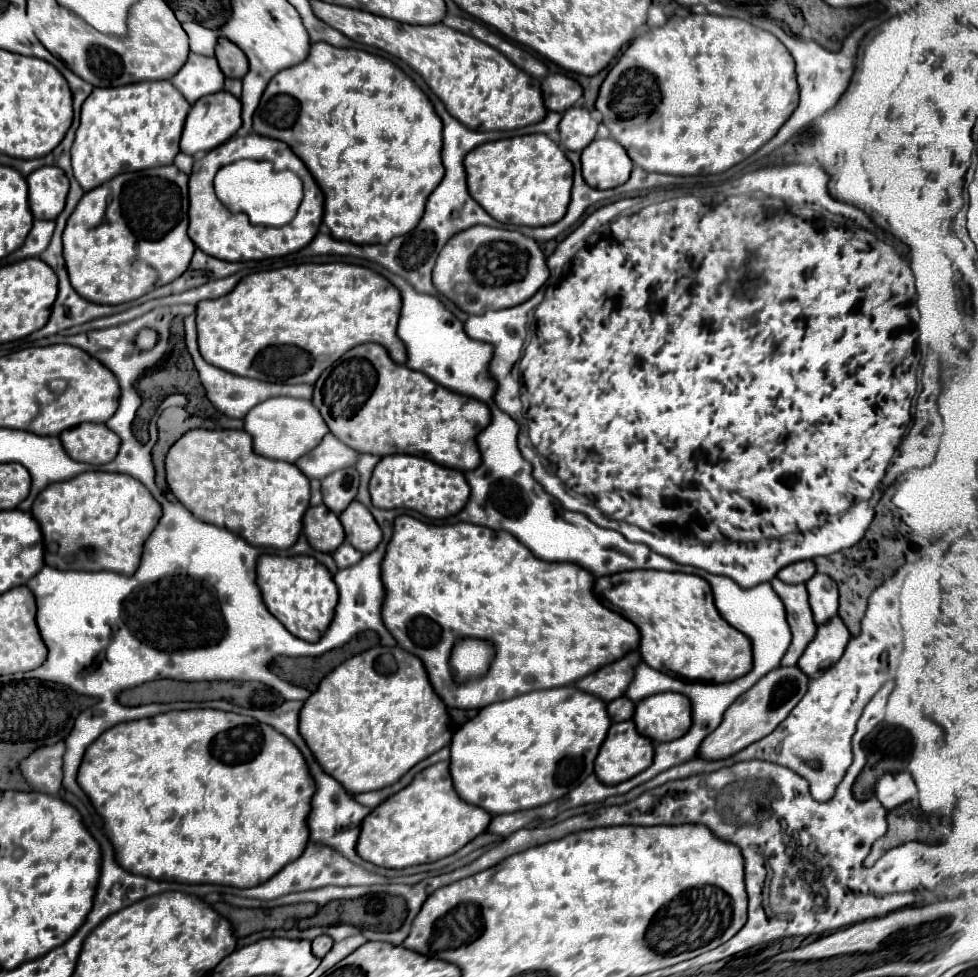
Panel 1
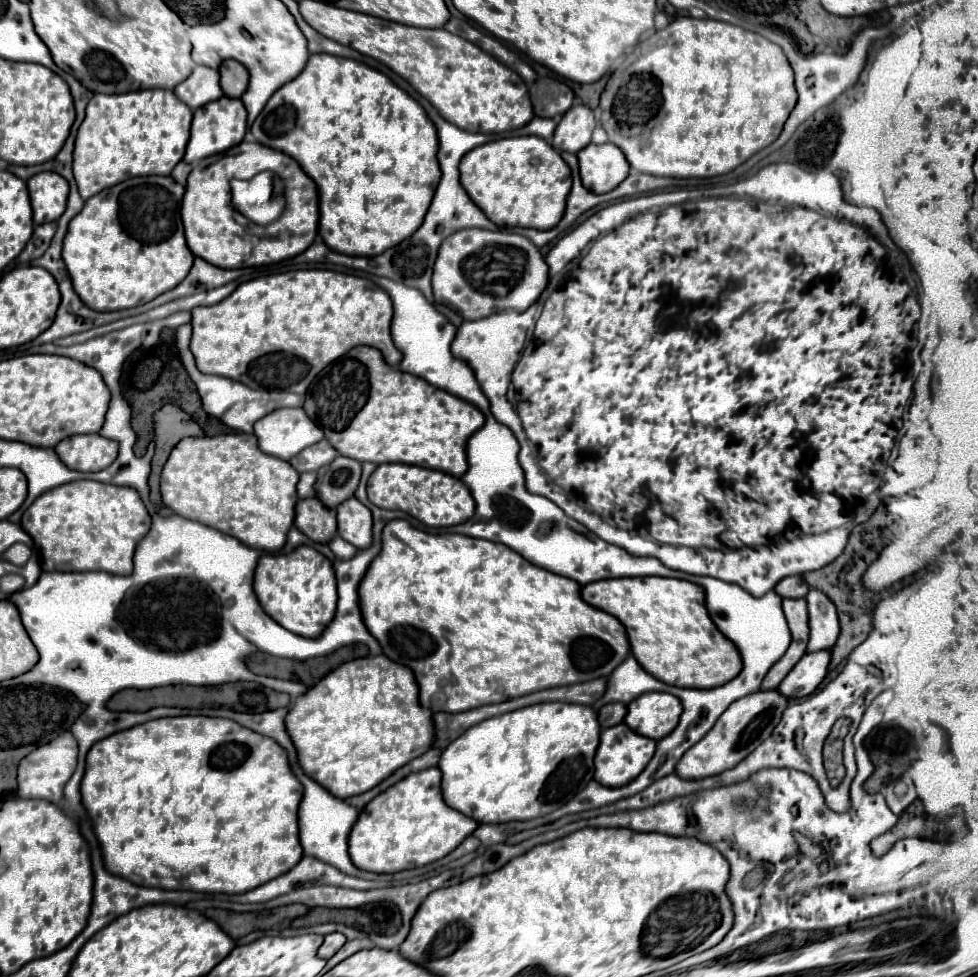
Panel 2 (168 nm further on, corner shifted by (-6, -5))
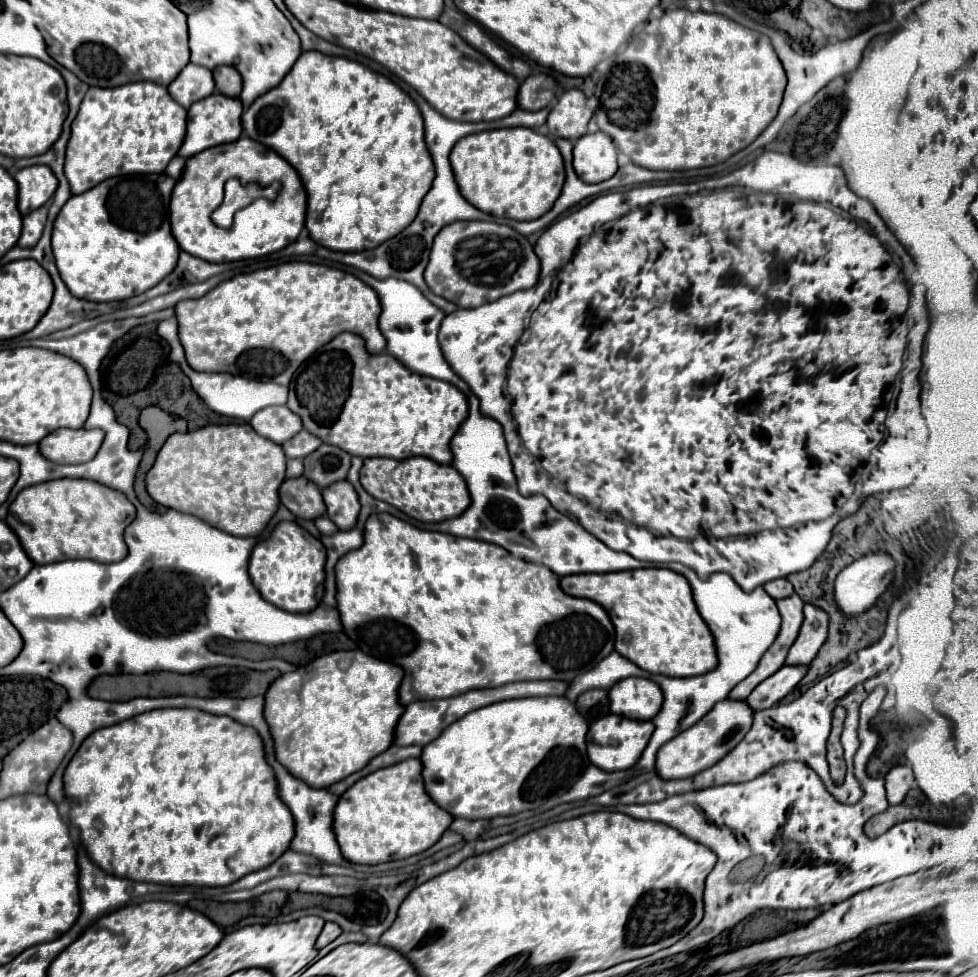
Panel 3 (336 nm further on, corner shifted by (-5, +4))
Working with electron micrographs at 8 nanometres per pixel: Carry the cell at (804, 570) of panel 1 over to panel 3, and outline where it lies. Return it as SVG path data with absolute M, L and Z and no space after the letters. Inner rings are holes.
M776 579L776 581L770 581L764 585L764 591L772 597L772 599L784 599L784 597L790 597L794 593L792 585L786 581L786 579Z

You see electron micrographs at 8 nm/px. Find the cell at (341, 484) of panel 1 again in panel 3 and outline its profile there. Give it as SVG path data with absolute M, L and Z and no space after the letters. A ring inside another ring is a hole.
M320 445L316 451L312 451L310 455L304 457L304 477L310 479L312 483L316 483L320 489L328 487L334 481L342 481L346 479L346 471L350 469L350 455L334 445Z

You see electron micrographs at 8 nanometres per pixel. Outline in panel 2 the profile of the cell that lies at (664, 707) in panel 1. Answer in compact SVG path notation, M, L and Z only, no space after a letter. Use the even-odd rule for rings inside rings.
M647 692L627 706L625 724L641 736L661 740L669 736L683 714L681 700L667 692Z

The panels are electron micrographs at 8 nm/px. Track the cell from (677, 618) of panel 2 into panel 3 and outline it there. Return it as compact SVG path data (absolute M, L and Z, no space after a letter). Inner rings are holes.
M630 569L616 573L566 575L560 579L564 593L584 597L604 607L614 631L614 649L648 673L692 677L718 665L714 637L696 611L688 581L670 569Z

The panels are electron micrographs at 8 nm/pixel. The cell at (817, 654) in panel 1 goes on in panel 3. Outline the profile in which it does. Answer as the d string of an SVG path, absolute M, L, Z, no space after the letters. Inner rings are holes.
M782 667L768 679L764 679L748 697L746 703L752 711L762 711L784 699L806 675L806 667Z

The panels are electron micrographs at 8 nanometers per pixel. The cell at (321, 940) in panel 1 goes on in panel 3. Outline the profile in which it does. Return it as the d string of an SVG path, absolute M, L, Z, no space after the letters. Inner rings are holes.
M326 923L324 929L322 929L322 933L320 933L320 937L318 937L318 941L316 941L316 949L326 947L326 945L332 943L340 933L342 933L342 929L340 929L336 923Z

